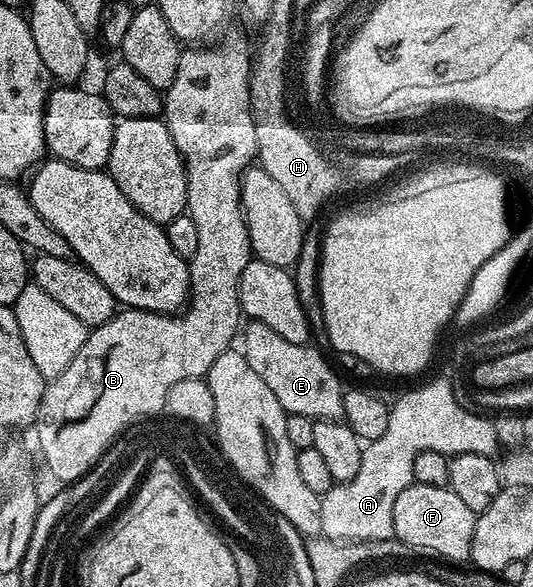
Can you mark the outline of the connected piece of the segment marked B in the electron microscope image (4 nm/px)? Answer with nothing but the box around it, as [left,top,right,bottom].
[33,36,257,482]

